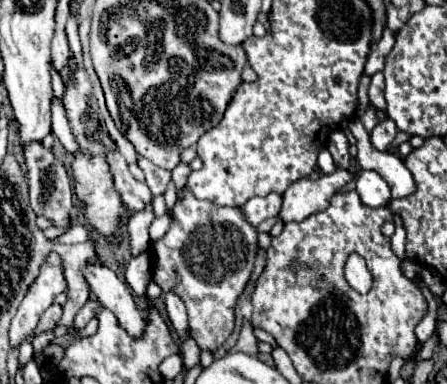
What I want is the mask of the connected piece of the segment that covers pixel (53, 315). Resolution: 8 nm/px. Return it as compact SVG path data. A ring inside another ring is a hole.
M53 303L53 305L51 305L51 307L41 315L39 325L37 325L37 329L35 329L33 333L39 335L39 333L43 333L43 331L53 331L59 319L61 319L61 305Z

